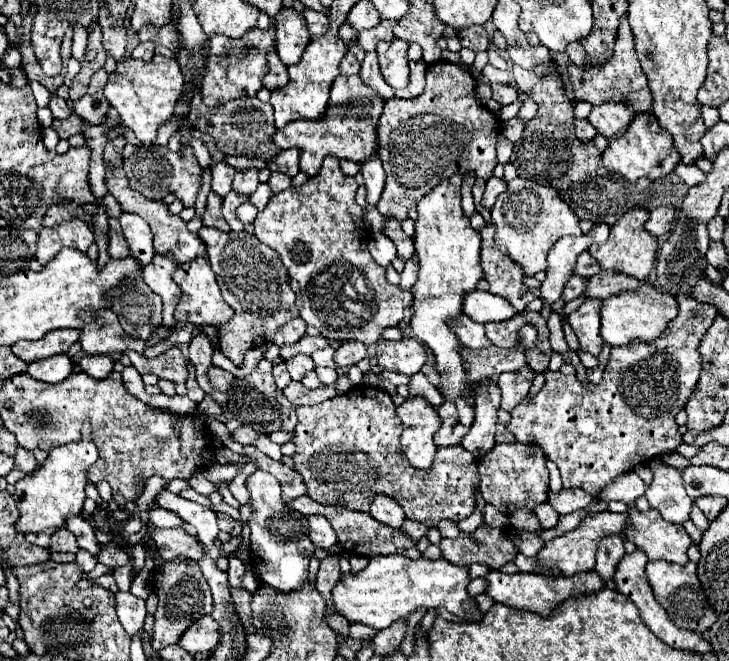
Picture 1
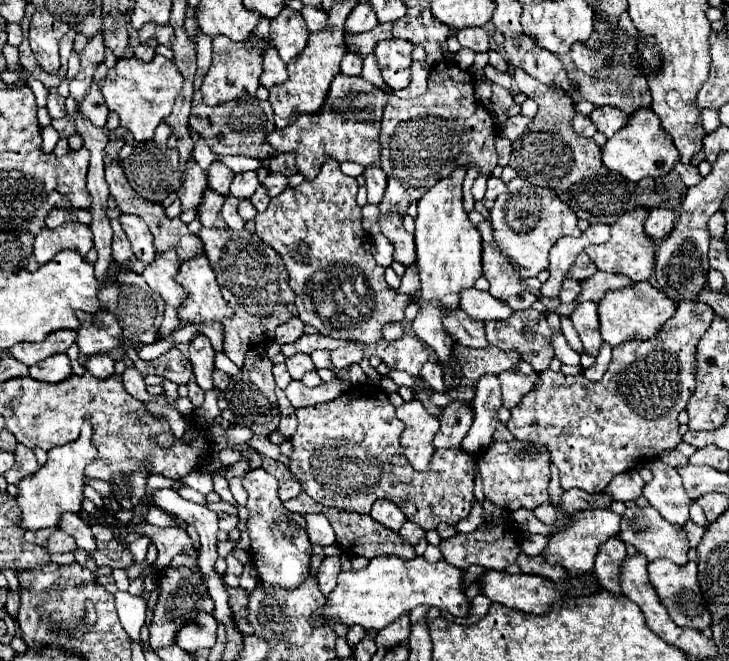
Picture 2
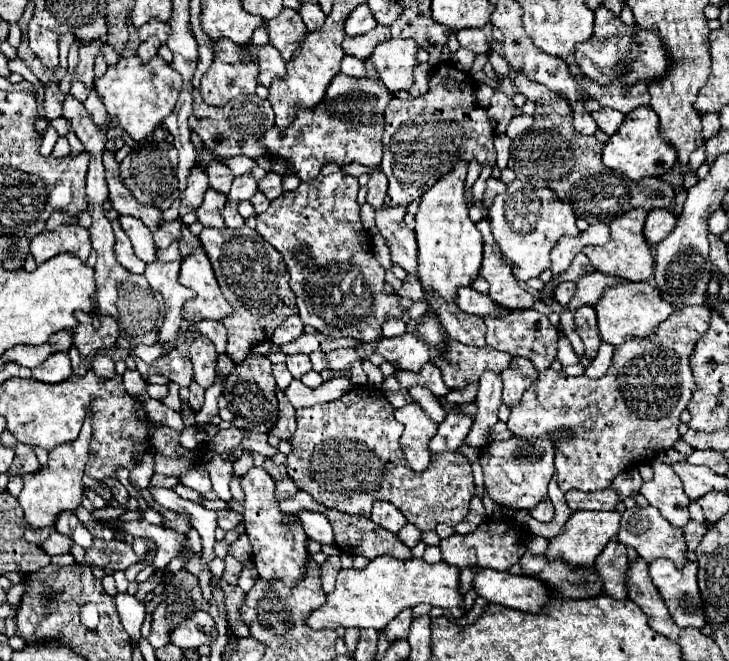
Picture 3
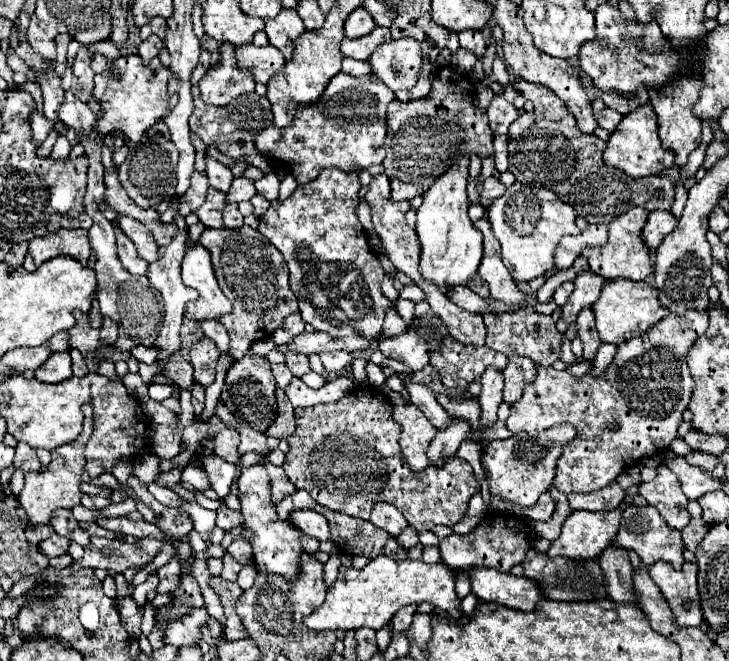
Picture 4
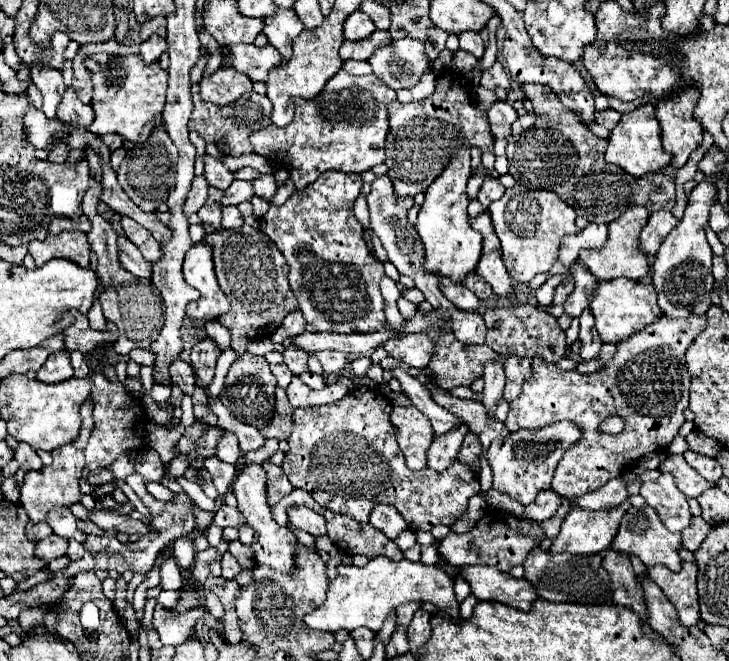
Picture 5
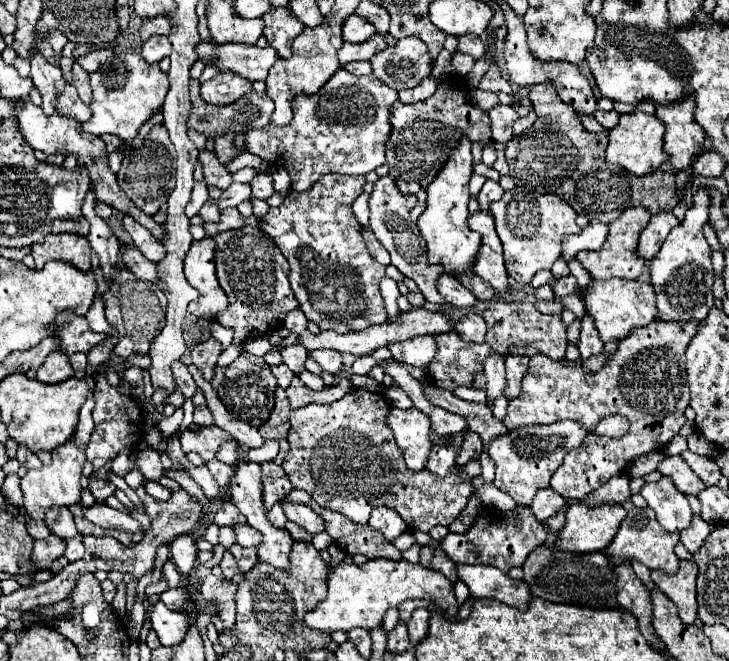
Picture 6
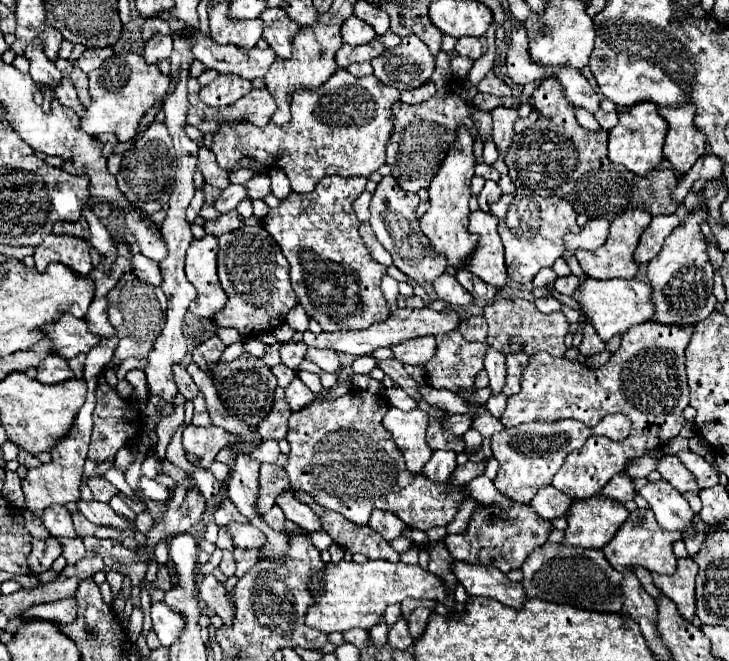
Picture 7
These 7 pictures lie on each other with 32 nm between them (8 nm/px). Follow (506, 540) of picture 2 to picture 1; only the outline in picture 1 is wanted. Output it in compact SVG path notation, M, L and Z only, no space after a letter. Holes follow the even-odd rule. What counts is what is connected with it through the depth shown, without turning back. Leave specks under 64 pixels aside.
M488 524L470 534L460 534L458 538L442 538L440 550L444 560L456 566L470 566L478 562L492 570L500 570L518 554L518 548L508 538L506 528L494 528Z

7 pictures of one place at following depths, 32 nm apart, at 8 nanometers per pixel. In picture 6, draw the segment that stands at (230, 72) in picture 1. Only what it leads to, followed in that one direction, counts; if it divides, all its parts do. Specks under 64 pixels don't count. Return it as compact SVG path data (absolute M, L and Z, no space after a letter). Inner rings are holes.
M220 72L216 78L202 84L200 96L206 104L226 106L236 102L240 96L248 94L250 90L252 90L250 80L244 80L242 76L236 76L234 72Z

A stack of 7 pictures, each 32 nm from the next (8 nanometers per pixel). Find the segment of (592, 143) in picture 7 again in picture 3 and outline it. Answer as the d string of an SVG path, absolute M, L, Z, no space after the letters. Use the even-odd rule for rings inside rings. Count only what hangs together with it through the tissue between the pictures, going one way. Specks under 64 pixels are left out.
M517 73L514 84L517 92L523 94L540 108L540 116L534 114L534 124L520 138L514 138L510 144L510 160L508 168L516 172L516 178L528 182L538 188L550 188L556 196L568 202L578 218L584 218L588 224L604 222L610 224L620 214L632 208L646 208L648 212L654 208L668 208L674 202L674 188L670 182L662 178L644 178L644 180L628 180L624 174L610 170L602 164L602 148L594 136L578 134L572 126L572 112L556 92L546 86ZM542 112L550 112L542 116ZM558 134L558 136L554 136ZM558 138L560 144L552 144Z

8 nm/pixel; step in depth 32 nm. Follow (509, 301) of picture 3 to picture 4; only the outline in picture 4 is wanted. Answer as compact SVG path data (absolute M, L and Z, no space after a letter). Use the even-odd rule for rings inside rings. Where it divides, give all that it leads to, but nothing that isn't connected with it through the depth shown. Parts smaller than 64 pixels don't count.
M482 216L478 222L474 222L474 226L484 234L484 256L478 274L488 282L490 296L494 300L506 302L508 306L524 306L526 294L518 290L508 268L504 268L504 262L500 258L500 244L490 228L488 216Z

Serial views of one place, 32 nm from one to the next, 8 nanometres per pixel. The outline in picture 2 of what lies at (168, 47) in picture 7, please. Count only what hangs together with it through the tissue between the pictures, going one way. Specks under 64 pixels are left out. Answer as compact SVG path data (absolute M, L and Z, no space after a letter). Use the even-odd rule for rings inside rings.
M150 38L150 40L142 42L140 46L136 46L134 56L140 58L140 60L144 60L144 62L150 62L154 58L154 54L156 54L156 46L158 46L158 40L156 38Z

